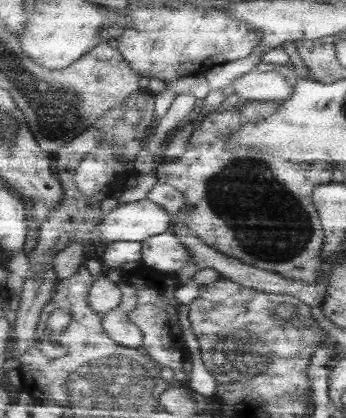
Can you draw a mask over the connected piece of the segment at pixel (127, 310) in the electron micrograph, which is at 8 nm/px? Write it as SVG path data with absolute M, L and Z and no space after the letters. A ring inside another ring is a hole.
M127 275L121 279L119 284L123 291L122 302L115 310L103 315L104 328L116 343L140 350L143 345L143 331L136 323L133 323L130 316L130 313L137 307L138 289Z

